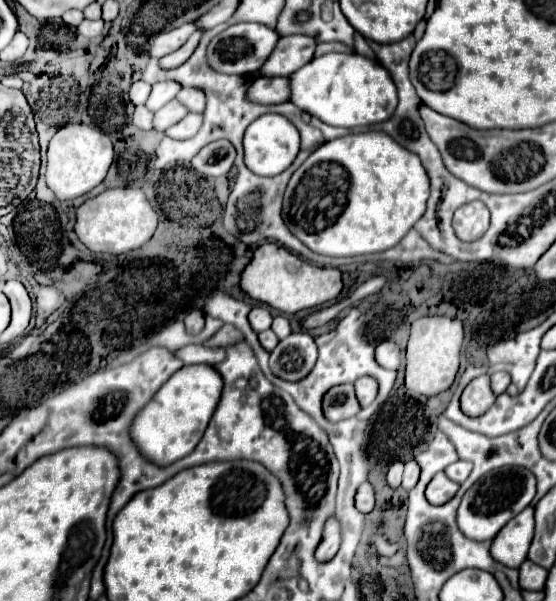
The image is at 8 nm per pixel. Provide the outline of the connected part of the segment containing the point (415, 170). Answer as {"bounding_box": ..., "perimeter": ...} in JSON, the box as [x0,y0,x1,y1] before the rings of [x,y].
{"bounding_box":[282,132,428,258],"perimeter":[[[382,132],[350,134],[324,142],[292,174],[284,192],[282,218],[286,220],[290,232],[298,240],[302,240],[302,244],[306,244],[312,252],[318,252],[322,256],[340,258],[376,254],[396,246],[406,236],[406,232],[426,212],[428,196],[428,174],[416,154],[406,152],[400,144],[396,144],[388,134]]]}

